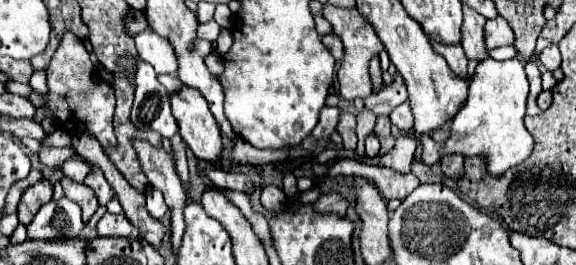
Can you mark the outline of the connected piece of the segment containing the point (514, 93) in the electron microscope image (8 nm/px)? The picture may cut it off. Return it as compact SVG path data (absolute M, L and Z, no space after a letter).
M483 59L473 73L467 105L453 119L451 137L445 143L437 143L427 135L416 134L423 144L419 161L430 166L442 156L454 153L461 153L465 157L487 155L487 171L493 175L501 175L503 171L519 165L531 155L533 149L533 139L523 125L527 93L529 81L521 59Z

